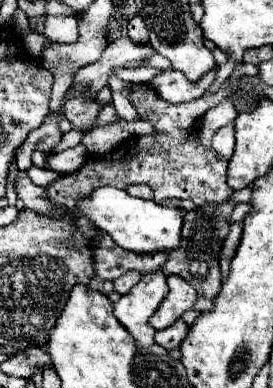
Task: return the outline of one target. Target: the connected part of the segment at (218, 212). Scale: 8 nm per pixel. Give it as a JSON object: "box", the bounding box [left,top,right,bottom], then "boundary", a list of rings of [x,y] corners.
{"box":[162,200,236,310],"boundary":[[[224,200],[218,204],[202,204],[190,212],[184,214],[184,224],[182,224],[182,240],[180,246],[176,250],[170,252],[168,262],[162,266],[162,270],[168,274],[176,274],[180,278],[184,278],[186,282],[190,282],[196,292],[198,292],[198,300],[194,304],[196,310],[208,310],[212,306],[212,298],[218,294],[220,284],[222,284],[222,274],[220,274],[220,250],[222,250],[222,242],[226,238],[226,234],[230,232],[230,214],[234,210],[236,202],[234,200]]]}

